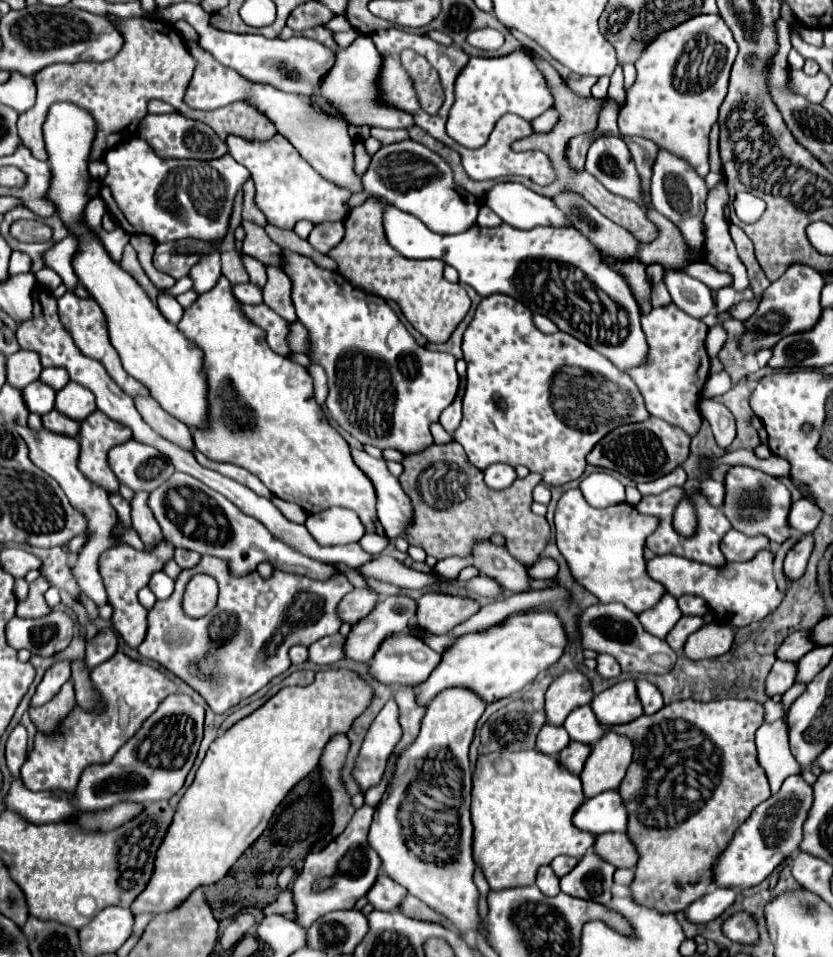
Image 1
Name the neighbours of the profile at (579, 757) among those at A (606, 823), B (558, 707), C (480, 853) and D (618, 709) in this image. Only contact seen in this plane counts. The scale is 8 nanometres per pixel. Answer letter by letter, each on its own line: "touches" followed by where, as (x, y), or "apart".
A: apart
B: apart
C: touches (567, 767)
D: apart

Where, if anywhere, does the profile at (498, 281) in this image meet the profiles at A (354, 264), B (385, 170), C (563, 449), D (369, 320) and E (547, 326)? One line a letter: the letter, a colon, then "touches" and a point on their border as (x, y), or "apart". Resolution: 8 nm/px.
A: touches (399, 251)
B: touches (425, 223)
C: touches (593, 349)
D: apart
E: touches (549, 318)

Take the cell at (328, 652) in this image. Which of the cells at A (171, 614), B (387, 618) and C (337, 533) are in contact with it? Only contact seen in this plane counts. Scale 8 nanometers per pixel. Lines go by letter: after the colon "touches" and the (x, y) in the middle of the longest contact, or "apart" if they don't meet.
A: touches (321, 637)
B: touches (344, 646)
C: apart

